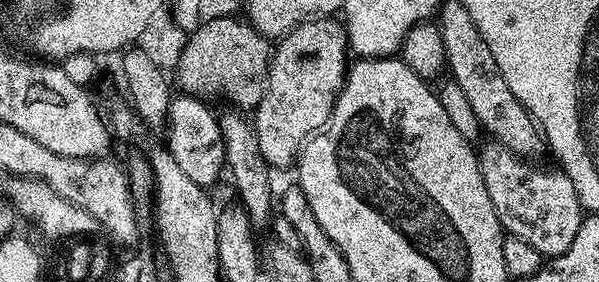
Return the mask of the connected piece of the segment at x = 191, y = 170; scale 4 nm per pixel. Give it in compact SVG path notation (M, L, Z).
M189 94L175 96L170 103L166 128L166 146L173 159L194 183L205 189L211 188L213 181L221 173L223 176L226 169L224 139L220 135L218 117L207 105L205 100Z

